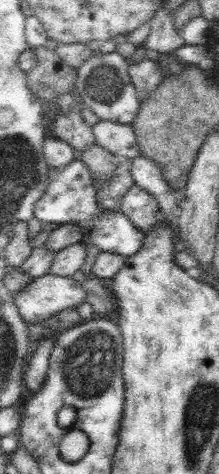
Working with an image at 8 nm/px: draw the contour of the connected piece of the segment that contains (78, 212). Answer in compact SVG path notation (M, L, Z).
M76 158L66 166L49 169L47 189L35 204L34 216L43 223L78 226L83 233L81 242L87 241L85 237L88 238L91 235L92 244L95 244L101 251L128 257L142 248L145 233L138 229L121 210L107 212L101 208L91 172L82 160Z

